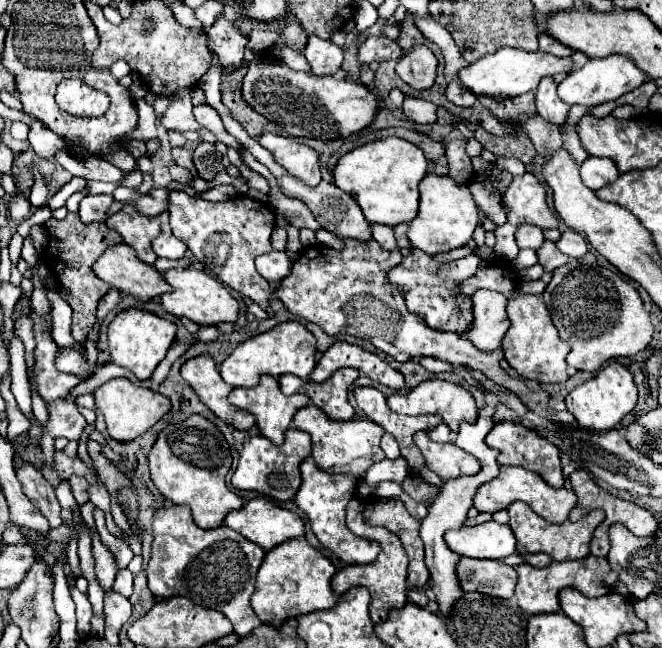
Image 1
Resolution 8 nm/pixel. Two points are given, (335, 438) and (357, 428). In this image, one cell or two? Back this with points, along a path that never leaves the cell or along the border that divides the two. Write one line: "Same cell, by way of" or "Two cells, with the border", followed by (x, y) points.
Same cell, by way of (346, 435)

